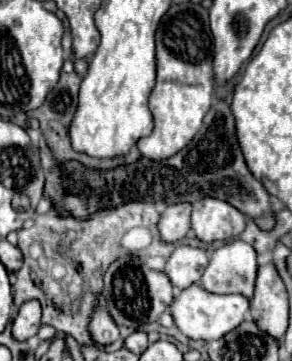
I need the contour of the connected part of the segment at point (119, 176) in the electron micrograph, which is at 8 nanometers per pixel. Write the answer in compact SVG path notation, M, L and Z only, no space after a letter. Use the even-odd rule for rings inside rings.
M216 100L210 106L208 114L204 116L204 124L194 140L172 158L164 162L140 158L136 164L120 166L110 172L86 170L78 162L56 162L56 168L46 176L44 194L48 198L54 198L56 206L64 208L76 218L84 218L100 208L118 206L130 200L178 204L196 202L198 198L210 196L228 202L230 206L252 218L262 230L272 230L276 224L276 214L270 206L268 192L264 190L262 182L258 182L246 168L234 134L234 118L230 114L230 106L224 100Z

